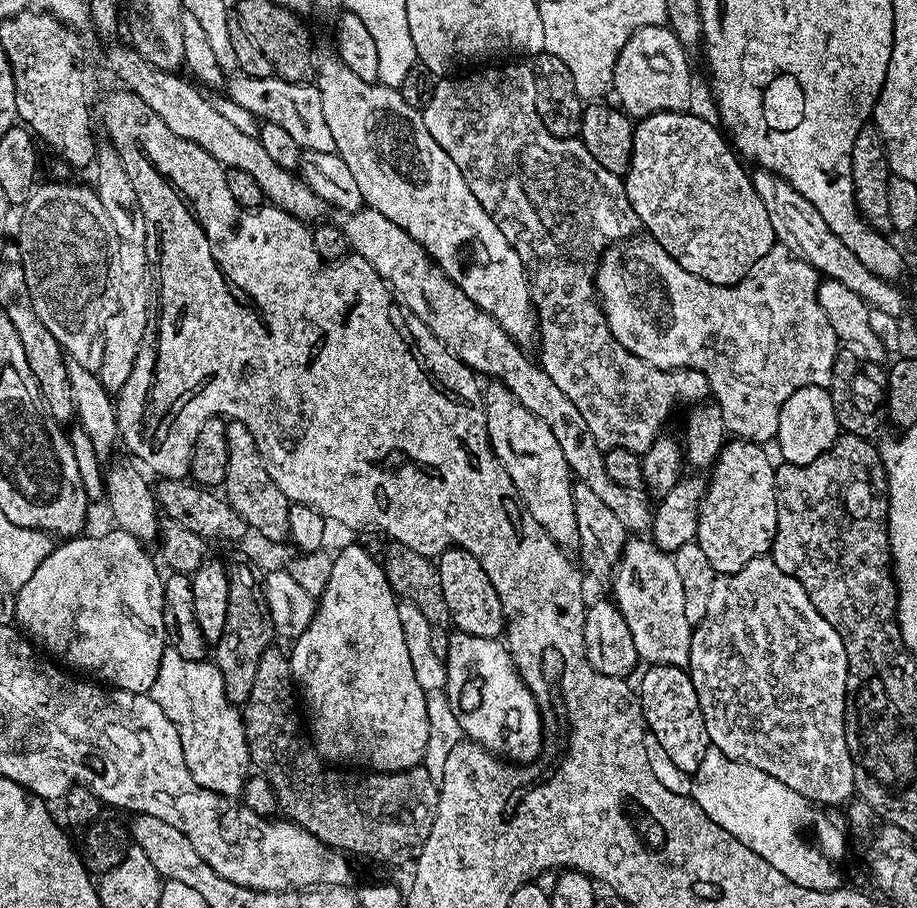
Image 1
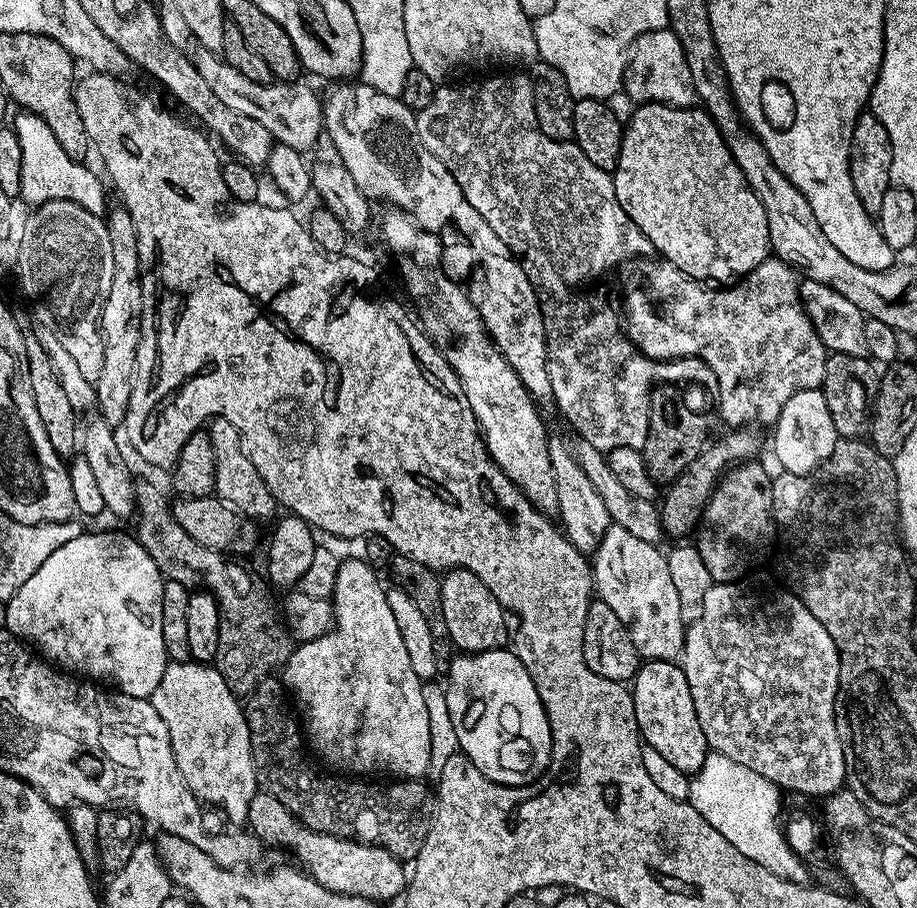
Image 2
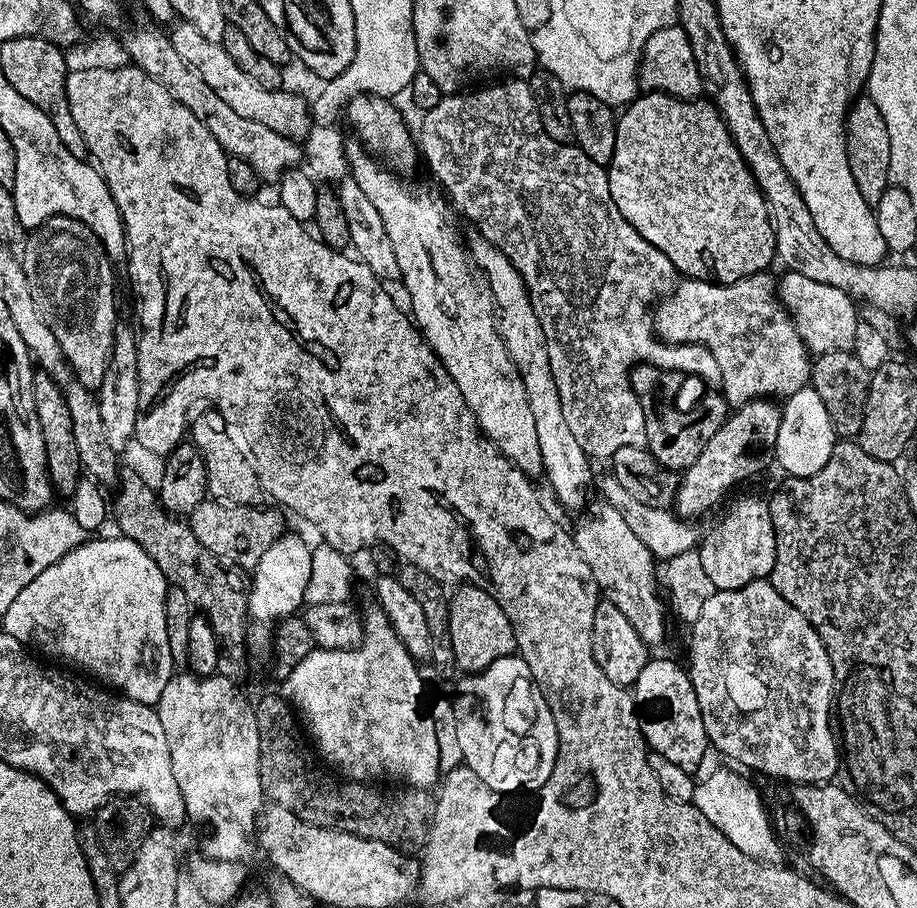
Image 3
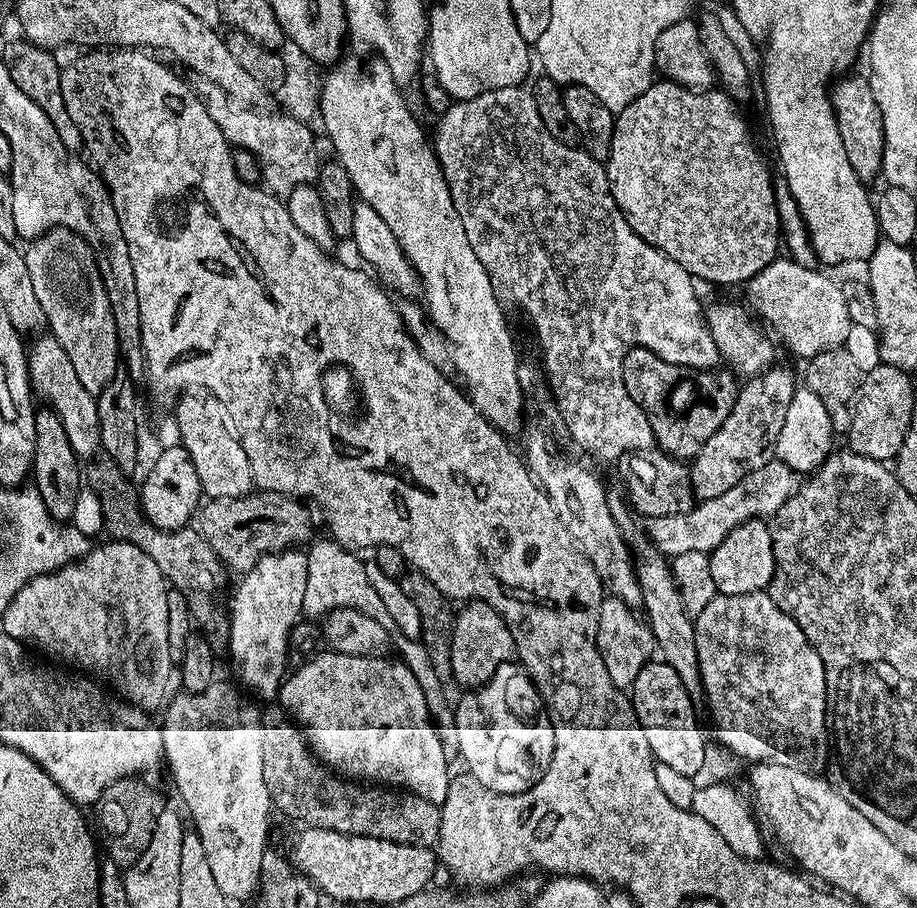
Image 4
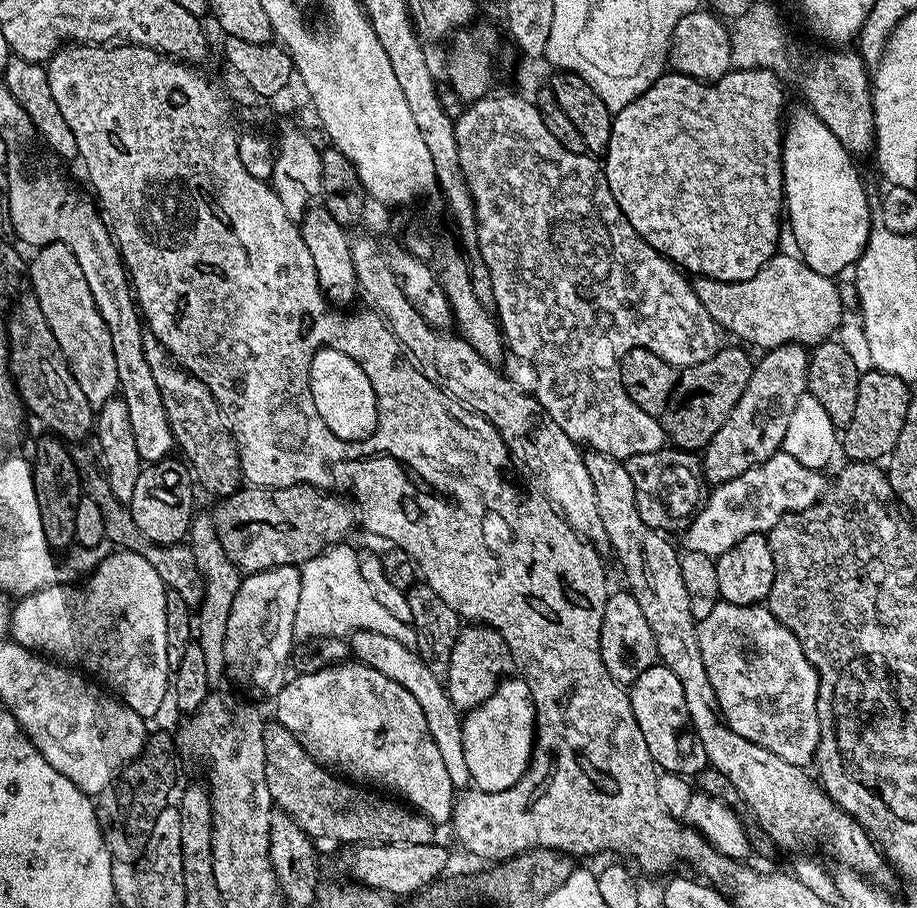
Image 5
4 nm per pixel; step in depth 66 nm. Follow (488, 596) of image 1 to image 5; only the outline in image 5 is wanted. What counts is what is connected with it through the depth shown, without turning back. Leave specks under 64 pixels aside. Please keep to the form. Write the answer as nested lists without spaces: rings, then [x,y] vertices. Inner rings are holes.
[[[487,626],[465,627],[457,638],[454,650],[450,654],[450,666],[446,677],[448,697],[452,700],[452,705],[461,713],[466,714],[470,709],[486,702],[496,692],[496,688],[499,687],[501,681],[509,675],[508,667],[513,667],[513,664],[512,651],[508,649],[508,643],[502,638],[502,634],[495,628]]]

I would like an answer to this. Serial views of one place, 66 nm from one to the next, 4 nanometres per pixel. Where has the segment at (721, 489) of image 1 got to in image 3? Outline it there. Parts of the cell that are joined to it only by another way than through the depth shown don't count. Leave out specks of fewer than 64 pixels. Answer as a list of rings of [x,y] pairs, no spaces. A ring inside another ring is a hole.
[[[740,496],[725,510],[724,517],[709,532],[703,533],[698,551],[702,558],[702,567],[706,569],[706,575],[710,577],[715,591],[738,590],[755,580],[771,577],[776,561],[776,531],[768,506],[769,501],[765,497],[763,500],[760,496]]]

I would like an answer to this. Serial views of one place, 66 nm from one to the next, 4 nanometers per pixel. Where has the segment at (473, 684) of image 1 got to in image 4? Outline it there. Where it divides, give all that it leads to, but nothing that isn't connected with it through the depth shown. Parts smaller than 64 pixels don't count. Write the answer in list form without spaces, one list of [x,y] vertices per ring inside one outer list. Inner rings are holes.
[[[513,662],[498,666],[494,670],[494,678],[481,688],[474,688],[463,693],[460,701],[455,701],[454,715],[456,718],[456,733],[460,747],[459,759],[464,760],[467,771],[482,786],[492,792],[501,792],[513,796],[533,788],[542,778],[542,774],[550,766],[554,754],[554,730],[552,720],[548,717],[548,709],[536,689],[528,672],[519,663]]]

